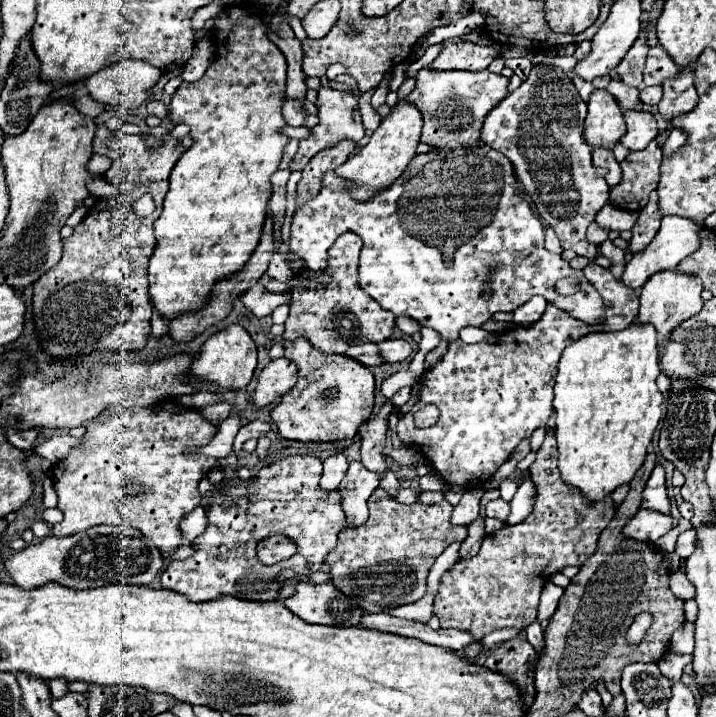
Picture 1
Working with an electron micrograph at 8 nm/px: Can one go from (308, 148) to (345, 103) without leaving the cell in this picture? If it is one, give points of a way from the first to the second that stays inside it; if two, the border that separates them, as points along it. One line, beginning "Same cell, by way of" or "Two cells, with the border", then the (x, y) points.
Same cell, by way of (324, 139)

